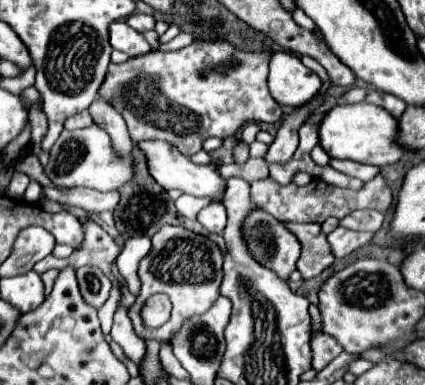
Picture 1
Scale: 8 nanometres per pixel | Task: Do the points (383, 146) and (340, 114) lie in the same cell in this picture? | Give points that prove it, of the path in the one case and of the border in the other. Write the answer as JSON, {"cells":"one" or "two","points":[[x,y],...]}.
{"cells":"one","points":[[366,136]]}

